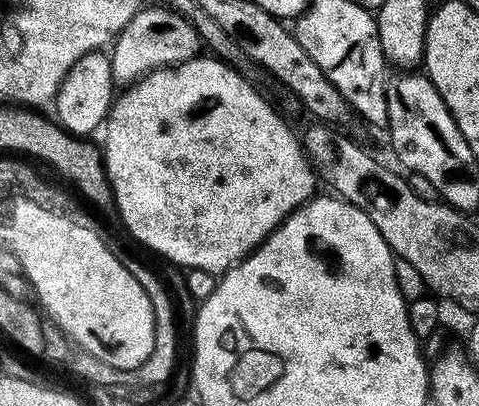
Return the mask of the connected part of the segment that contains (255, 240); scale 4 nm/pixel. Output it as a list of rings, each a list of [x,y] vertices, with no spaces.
[[[199,56],[189,58],[186,62],[176,62],[173,66],[164,66],[136,82],[130,83],[115,97],[110,108],[110,115],[104,123],[106,130],[106,146],[104,145],[104,161],[106,175],[110,177],[110,187],[114,189],[114,203],[118,205],[117,217],[122,218],[130,234],[138,242],[143,242],[150,250],[163,254],[170,262],[178,266],[186,266],[187,271],[203,270],[215,276],[237,266],[243,258],[252,253],[295,209],[315,197],[314,182],[316,175],[310,159],[297,133],[290,131],[290,126],[281,118],[283,115],[270,107],[270,102],[245,78],[237,74],[226,62],[218,58]]]

